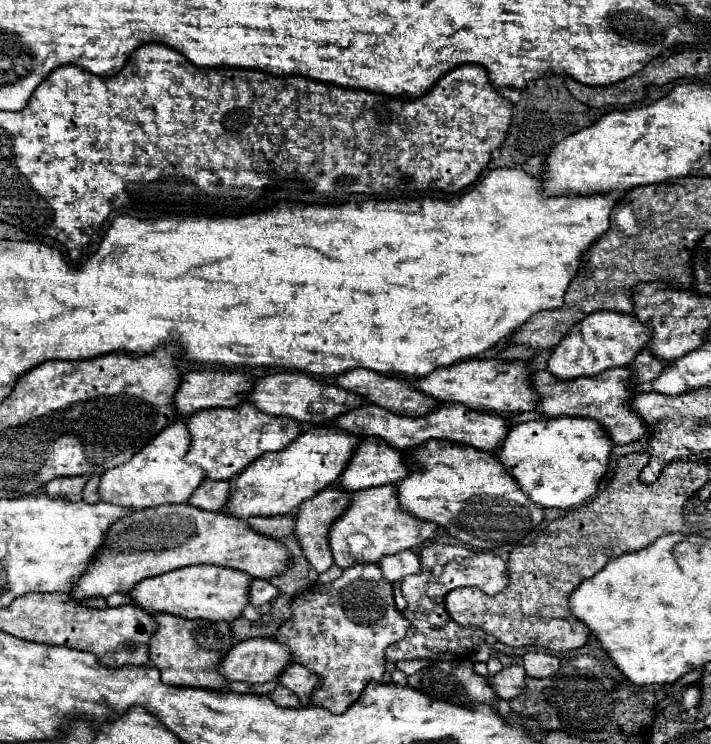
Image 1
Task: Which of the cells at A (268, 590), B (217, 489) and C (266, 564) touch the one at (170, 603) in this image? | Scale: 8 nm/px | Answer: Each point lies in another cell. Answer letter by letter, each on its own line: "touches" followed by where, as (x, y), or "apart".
A: touches (249, 591)
B: apart
C: touches (192, 565)

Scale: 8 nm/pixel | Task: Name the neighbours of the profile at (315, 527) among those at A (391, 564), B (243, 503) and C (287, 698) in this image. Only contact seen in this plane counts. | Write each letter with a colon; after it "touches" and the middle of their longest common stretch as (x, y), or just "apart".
A: apart
B: touches (312, 497)
C: apart

